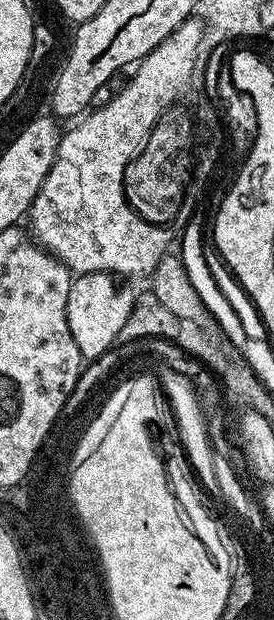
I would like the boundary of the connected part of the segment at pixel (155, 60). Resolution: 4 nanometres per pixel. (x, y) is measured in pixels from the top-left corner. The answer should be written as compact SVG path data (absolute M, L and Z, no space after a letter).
M196 18L185 20L149 56L145 56L135 65L136 73L129 78L128 85L113 100L106 101L101 108L93 107L83 119L76 122L81 124L74 125L69 132L65 131L61 135L56 160L46 174L40 193L34 198L30 209L30 221L32 220L30 232L37 245L61 260L69 272L73 274L110 272L117 278L144 275L147 277L155 271L160 260L169 251L167 232L169 229L144 221L128 204L124 196L123 172L127 164L135 159L137 153L144 147L162 112L184 96L182 94L187 90L188 83L196 72L195 55L203 30L204 25L200 20L196 21Z

